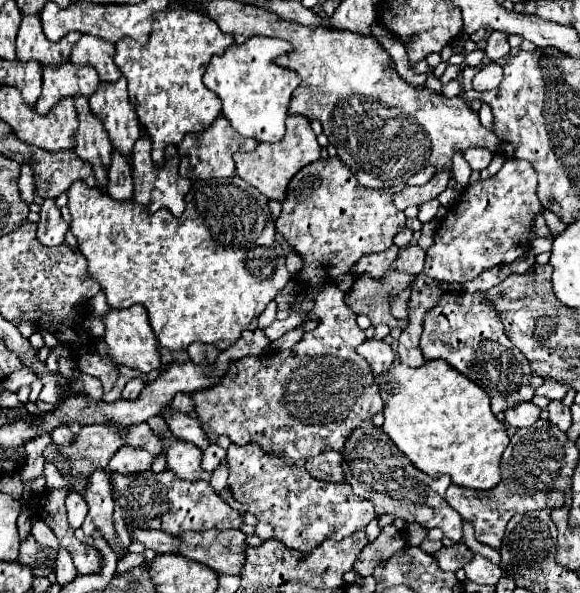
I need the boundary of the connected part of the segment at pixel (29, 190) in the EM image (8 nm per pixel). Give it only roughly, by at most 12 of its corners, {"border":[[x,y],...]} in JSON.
{"border":[[21,166],[19,190],[27,204],[35,198],[33,170]]}

